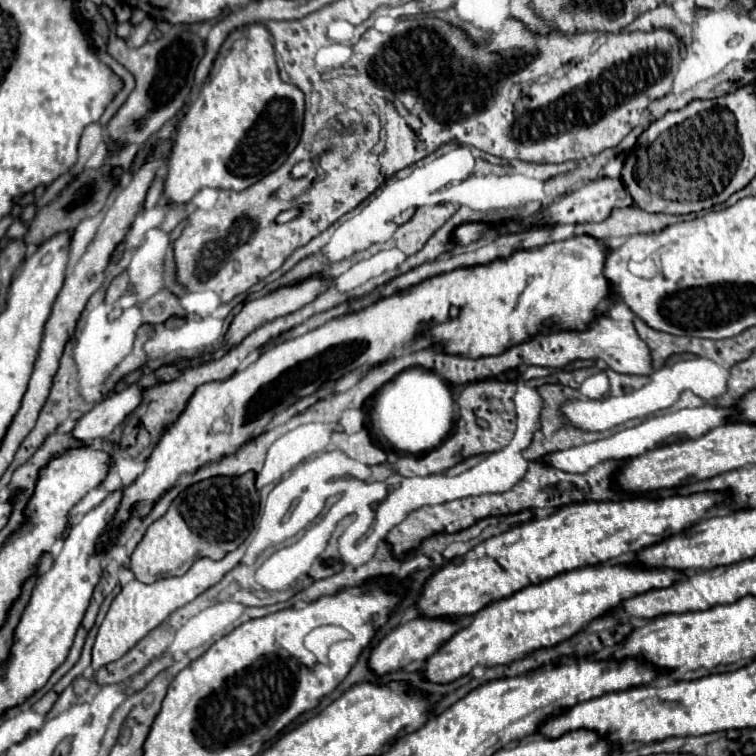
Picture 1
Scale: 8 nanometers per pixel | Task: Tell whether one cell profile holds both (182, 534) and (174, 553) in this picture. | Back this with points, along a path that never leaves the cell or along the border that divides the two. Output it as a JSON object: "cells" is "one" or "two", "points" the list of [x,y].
{"cells":"one","points":[[171,545]]}

